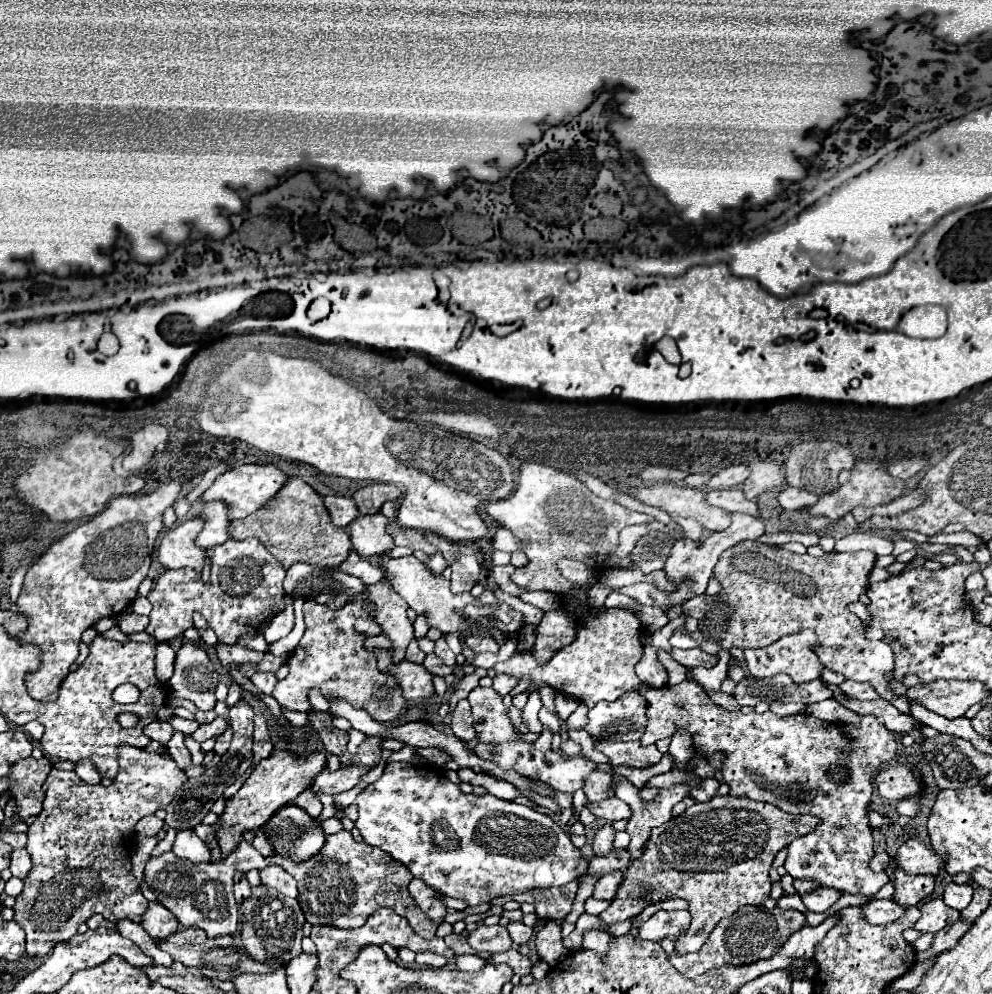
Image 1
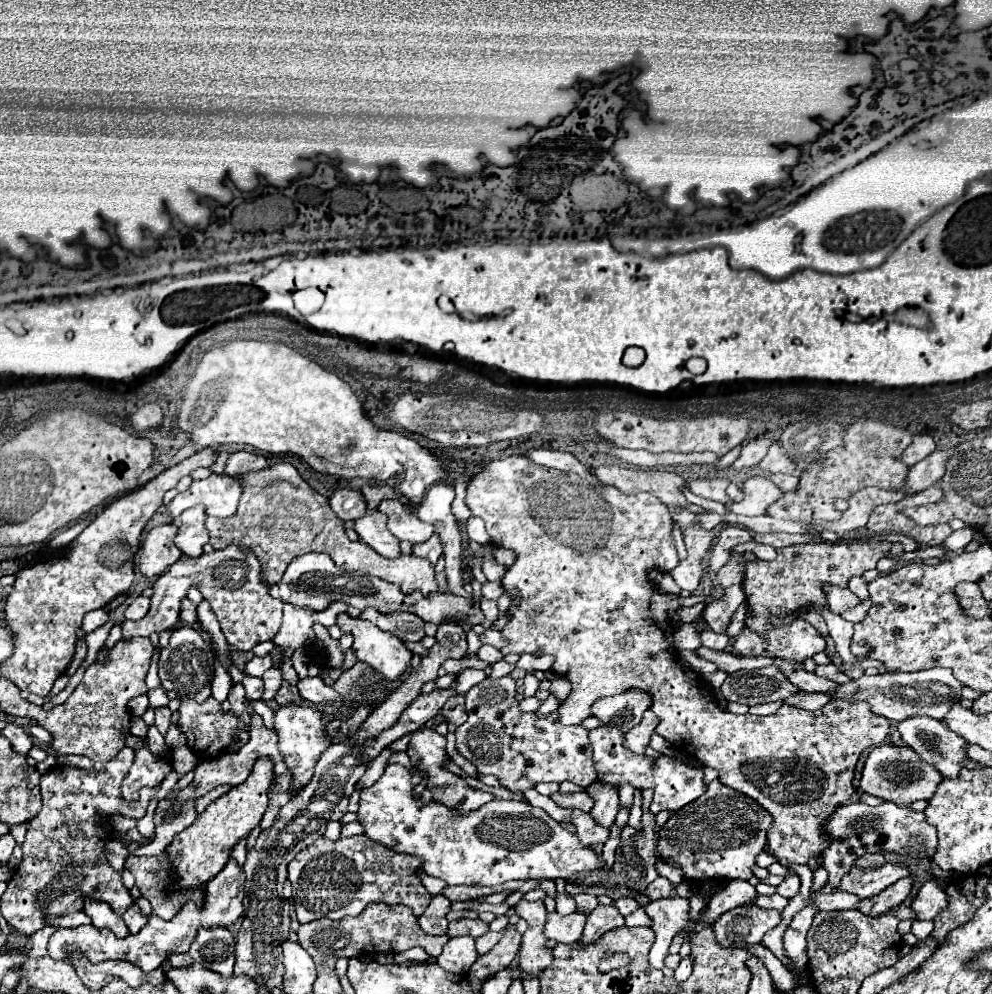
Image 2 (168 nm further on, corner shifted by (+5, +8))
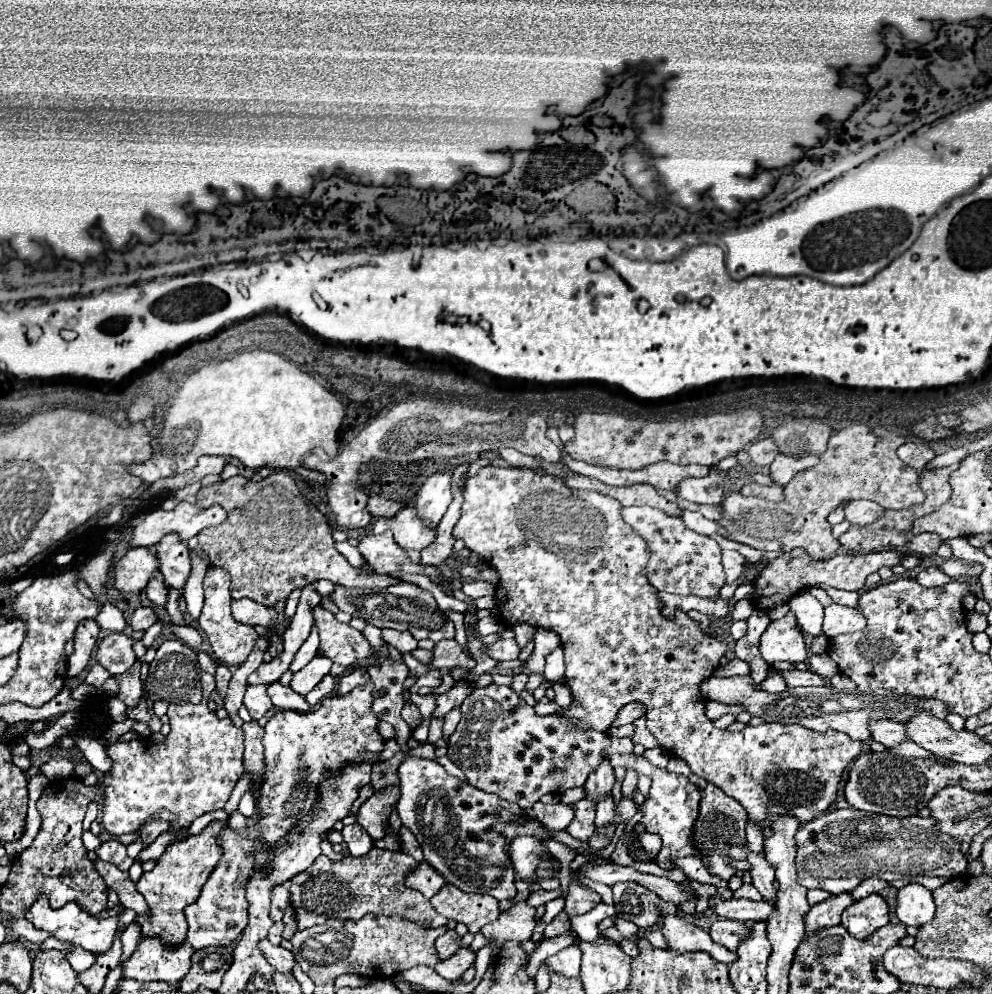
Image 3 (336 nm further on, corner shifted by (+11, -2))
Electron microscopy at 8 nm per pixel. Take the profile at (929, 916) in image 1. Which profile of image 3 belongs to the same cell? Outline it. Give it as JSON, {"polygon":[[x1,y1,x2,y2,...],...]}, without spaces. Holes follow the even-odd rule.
{"polygon":[[912,882,906,888,900,888,896,916,902,924,920,928,920,926,932,922,934,910,936,910,936,906,934,906,932,892,926,890,924,886]]}

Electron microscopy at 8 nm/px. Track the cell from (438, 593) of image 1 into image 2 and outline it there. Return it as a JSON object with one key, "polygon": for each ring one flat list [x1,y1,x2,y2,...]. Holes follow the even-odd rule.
{"polygon":[[280,462,270,468,248,472,238,476,242,486,240,504,230,518,206,518,206,530,210,532,210,544,220,550,228,544,236,544,246,552,252,552,262,566,264,584,272,586,282,580,286,566,300,554,326,552,334,564,348,572,366,572,402,586,404,592,436,592,434,570,426,558,400,556,398,560,386,560,378,556,368,544,350,542,342,520,330,510,328,500,314,492,298,474,290,462]]}

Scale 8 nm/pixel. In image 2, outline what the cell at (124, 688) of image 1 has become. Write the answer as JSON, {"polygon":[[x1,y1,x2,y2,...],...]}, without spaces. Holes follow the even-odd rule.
{"polygon":[[136,696,128,702,128,710,132,716,142,716,148,710,148,696]]}

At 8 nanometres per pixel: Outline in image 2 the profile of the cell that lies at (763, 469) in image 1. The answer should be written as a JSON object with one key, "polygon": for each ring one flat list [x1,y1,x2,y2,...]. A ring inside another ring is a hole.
{"polygon":[[778,444,770,446,770,452,760,462,760,468,768,470,768,472,782,472,782,474,794,474,796,472,796,464,792,462,792,458,786,456,786,452]]}

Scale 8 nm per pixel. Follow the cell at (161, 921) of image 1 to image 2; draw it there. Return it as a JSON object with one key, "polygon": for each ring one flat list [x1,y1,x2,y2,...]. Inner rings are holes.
{"polygon":[[134,904,132,908,128,908,126,912,124,912,124,916,122,916,122,920,126,922,126,926,128,926,128,932,130,934,138,934,140,932,140,928,146,924,146,916,142,916,140,914,140,908]]}

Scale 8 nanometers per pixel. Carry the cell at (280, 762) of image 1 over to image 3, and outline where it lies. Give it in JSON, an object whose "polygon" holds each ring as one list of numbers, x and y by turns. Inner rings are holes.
{"polygon":[[214,820,198,836,188,836,184,840,172,842,164,850,160,860,156,862,154,870,144,872,140,876,140,880,136,882,136,890,146,898,150,912,152,912,150,918,136,916,136,922,140,922,140,926,142,926,142,936,146,936,146,934,160,936,170,946,180,944,186,938,188,926,186,926,186,918,184,918,182,910,200,896,202,886,206,884,208,876,216,868,216,864,222,856,222,848,216,840,218,840,218,834,222,832,222,828,226,828,226,826,228,826,228,822]]}

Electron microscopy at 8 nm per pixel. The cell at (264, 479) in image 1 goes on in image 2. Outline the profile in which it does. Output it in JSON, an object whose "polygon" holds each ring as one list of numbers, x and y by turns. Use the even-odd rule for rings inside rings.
{"polygon":[[210,474,204,480,194,480,192,486,178,494,170,504,166,504,168,518,178,518,184,510,202,504,206,510,206,516,216,518,228,518,234,516,238,508,238,500,242,494,242,486,232,476,222,474]]}

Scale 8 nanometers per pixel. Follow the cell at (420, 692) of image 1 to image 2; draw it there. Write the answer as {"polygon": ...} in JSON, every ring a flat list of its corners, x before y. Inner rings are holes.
{"polygon":[[346,612,338,614,336,624,342,634,354,636,352,650,356,652,356,658,382,672,386,678,396,680,408,668,412,652,394,634,380,630,372,622,350,618]]}

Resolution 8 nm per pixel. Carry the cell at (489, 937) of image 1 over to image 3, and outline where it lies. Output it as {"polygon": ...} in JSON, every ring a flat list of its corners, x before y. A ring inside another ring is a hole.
{"polygon":[[448,930,444,936,440,936,436,940,436,950,438,950,438,956,444,960,444,958,450,958,462,944,462,938,456,934,456,930]]}

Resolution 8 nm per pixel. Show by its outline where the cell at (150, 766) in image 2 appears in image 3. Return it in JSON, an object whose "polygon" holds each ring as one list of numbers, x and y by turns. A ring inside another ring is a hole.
{"polygon":[[202,674,204,698,200,704,170,704,170,734,162,744,152,740,114,742,108,754,114,760,110,772,104,774,104,808,102,826,110,834,122,836,136,832,140,822,150,816,170,820,172,828,184,828,194,818,224,808,232,788,244,774,242,752,244,734,228,718,218,718,208,708,210,692,216,688,212,674]]}

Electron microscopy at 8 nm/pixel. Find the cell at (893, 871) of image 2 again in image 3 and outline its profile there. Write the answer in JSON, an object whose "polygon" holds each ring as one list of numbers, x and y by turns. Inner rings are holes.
{"polygon":[[842,892,842,894,834,894,830,898,826,898,820,904,814,904,808,914,804,916,804,924,806,924,806,934,814,934,818,928,822,926,834,926,840,924,840,916,842,912,852,906,854,898,850,892]]}

